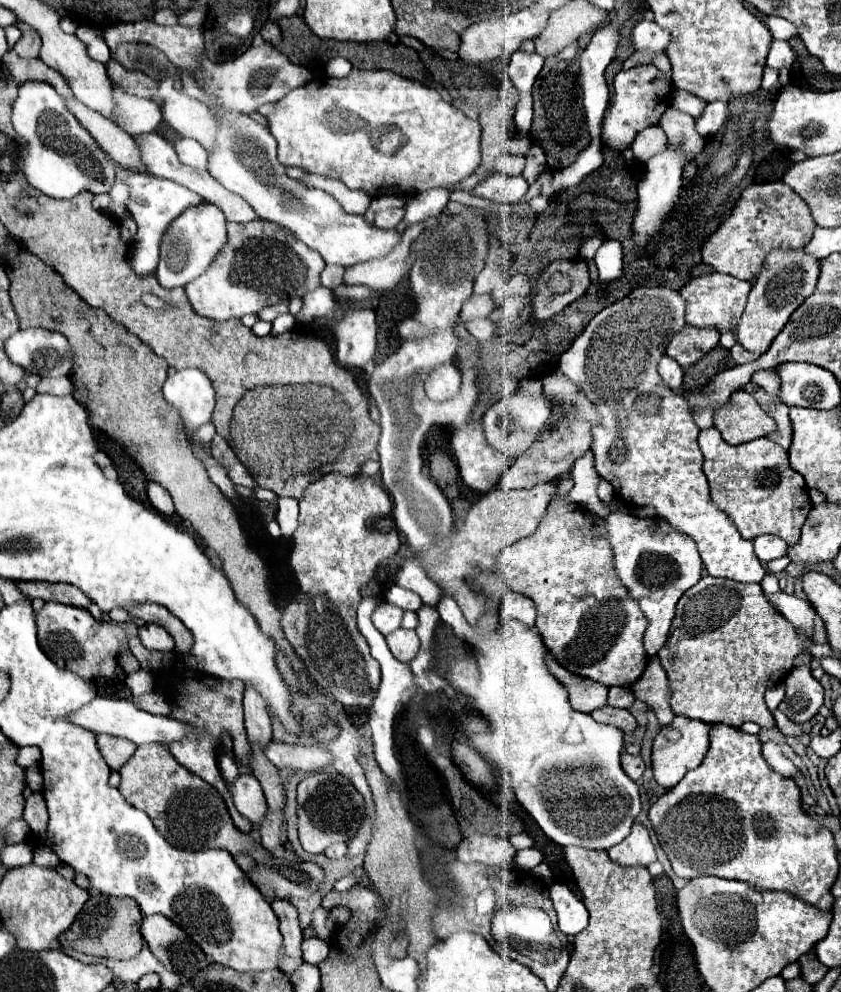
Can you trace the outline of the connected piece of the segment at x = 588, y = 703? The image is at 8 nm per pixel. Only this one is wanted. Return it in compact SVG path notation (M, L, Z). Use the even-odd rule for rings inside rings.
M546 651L546 665L550 669L550 673L568 689L570 695L570 705L576 711L582 713L592 713L594 709L600 709L606 705L608 699L608 687L602 687L600 683L594 683L586 677L574 675L570 671L566 671L550 651Z

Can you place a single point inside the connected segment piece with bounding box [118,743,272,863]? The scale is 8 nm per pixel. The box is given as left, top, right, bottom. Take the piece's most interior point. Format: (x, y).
(191, 814)

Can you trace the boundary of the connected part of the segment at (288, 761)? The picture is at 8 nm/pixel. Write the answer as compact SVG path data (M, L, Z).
M274 739L264 747L264 755L278 769L288 767L306 773L320 771L332 763L332 755L322 745L286 745Z

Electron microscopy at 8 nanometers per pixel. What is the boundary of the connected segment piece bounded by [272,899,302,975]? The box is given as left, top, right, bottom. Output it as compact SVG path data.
M274 899L272 901L272 909L276 913L276 917L280 919L280 931L284 935L284 953L288 955L282 963L280 969L290 975L292 971L296 971L296 967L302 963L302 951L300 951L300 943L302 943L302 929L298 925L298 911L296 907L286 901L286 899Z

